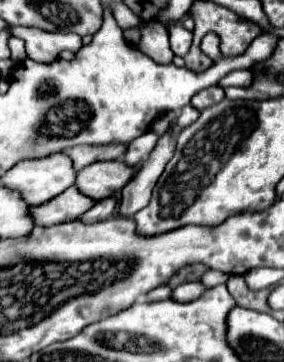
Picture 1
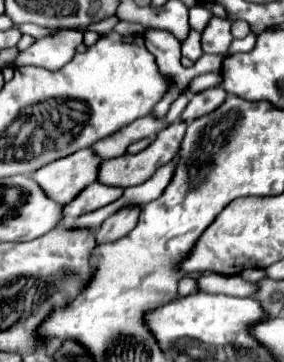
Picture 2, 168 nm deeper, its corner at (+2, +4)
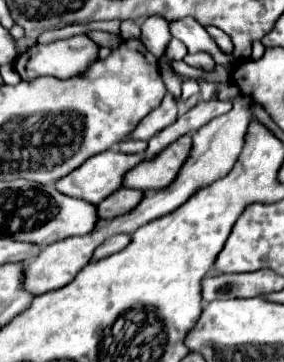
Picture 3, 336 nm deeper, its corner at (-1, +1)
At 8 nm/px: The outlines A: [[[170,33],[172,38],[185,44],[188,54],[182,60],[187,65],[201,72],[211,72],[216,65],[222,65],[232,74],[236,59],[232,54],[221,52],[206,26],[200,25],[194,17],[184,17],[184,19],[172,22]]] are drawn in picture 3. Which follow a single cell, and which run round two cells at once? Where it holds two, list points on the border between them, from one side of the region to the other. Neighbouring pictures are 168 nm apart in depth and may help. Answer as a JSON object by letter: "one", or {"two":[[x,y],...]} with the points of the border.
{"A":{"two":[[188,54],[201,51],[207,52],[216,64]]}}

